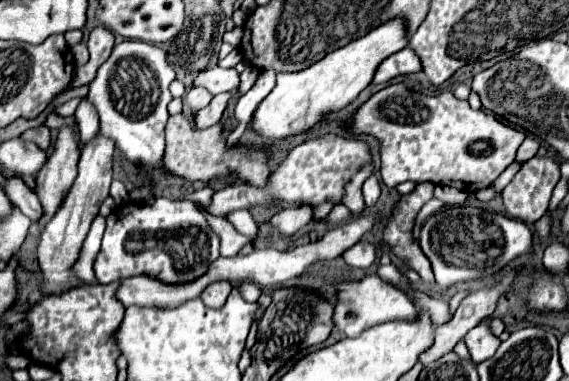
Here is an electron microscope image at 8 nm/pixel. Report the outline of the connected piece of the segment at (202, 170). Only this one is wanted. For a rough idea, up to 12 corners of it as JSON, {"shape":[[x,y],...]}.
{"shape":[[166,124],[166,168],[186,182],[238,174],[262,186],[262,152],[224,150],[222,124]]}

